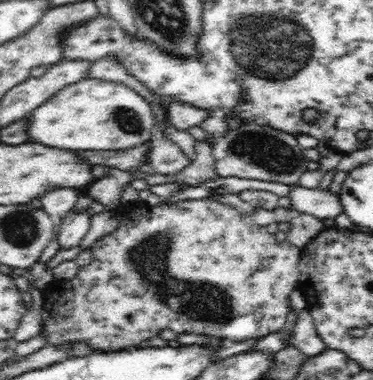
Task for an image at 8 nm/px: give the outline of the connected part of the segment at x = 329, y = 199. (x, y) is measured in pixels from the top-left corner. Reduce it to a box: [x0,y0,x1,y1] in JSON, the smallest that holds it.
[289,185,345,220]

